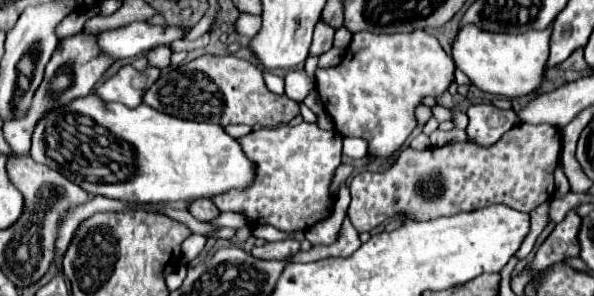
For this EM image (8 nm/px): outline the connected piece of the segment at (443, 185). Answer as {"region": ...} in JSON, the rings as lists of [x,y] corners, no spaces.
{"region":[[[527,123],[515,125],[491,147],[475,143],[449,143],[425,151],[407,147],[387,173],[363,171],[353,177],[349,185],[349,217],[353,227],[363,233],[397,213],[407,213],[415,221],[427,221],[499,203],[529,213],[543,201],[553,199],[553,171],[559,163],[559,153],[561,133],[557,127]]]}

